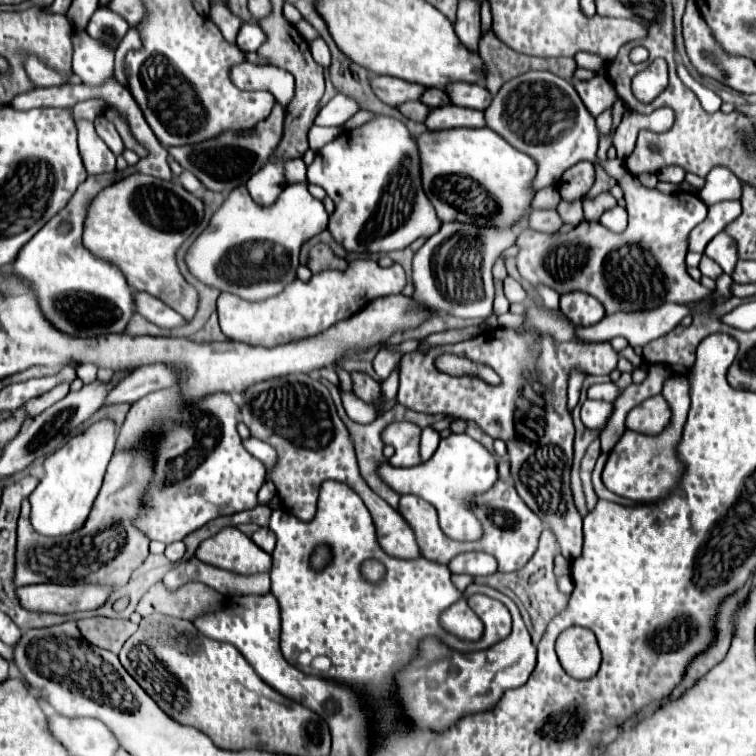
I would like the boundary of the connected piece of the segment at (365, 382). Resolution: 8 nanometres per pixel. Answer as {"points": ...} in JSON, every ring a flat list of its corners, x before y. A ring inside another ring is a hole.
{"points":[[351,372,351,380,353,380,353,392,361,400,365,400,365,402,377,402,381,398,381,386,369,374]]}

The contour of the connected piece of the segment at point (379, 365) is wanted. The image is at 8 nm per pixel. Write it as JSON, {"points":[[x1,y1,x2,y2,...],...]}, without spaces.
{"points":[[381,348,381,350,377,352,375,360,373,360,373,368,375,368,375,372,377,372,381,378,387,378,387,376,395,370,395,366,399,364,399,360,401,360,401,354,399,354,397,350]]}

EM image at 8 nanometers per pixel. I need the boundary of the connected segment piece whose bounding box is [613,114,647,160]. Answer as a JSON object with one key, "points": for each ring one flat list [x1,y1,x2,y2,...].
{"points":[[625,115,613,135,613,146,617,148,617,158,627,158,635,148,641,117,646,115]]}

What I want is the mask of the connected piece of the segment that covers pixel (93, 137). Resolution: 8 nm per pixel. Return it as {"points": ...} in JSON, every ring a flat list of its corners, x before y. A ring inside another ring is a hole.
{"points":[[75,120,79,130,79,150,83,156,83,164,89,174,103,174,115,170,115,154,105,146,105,142,95,134,93,122]]}

